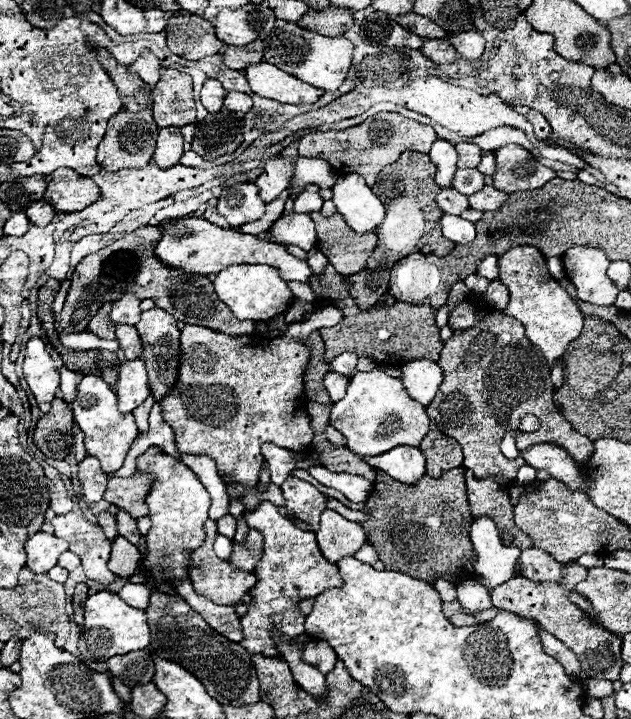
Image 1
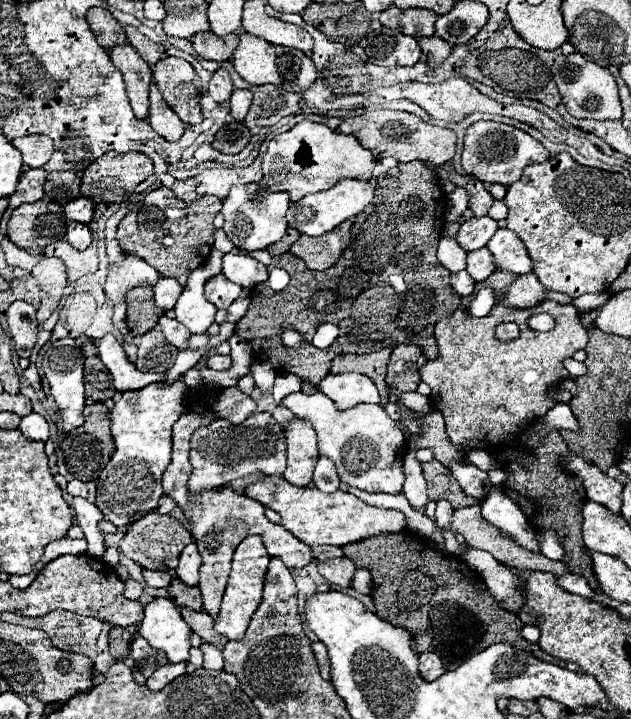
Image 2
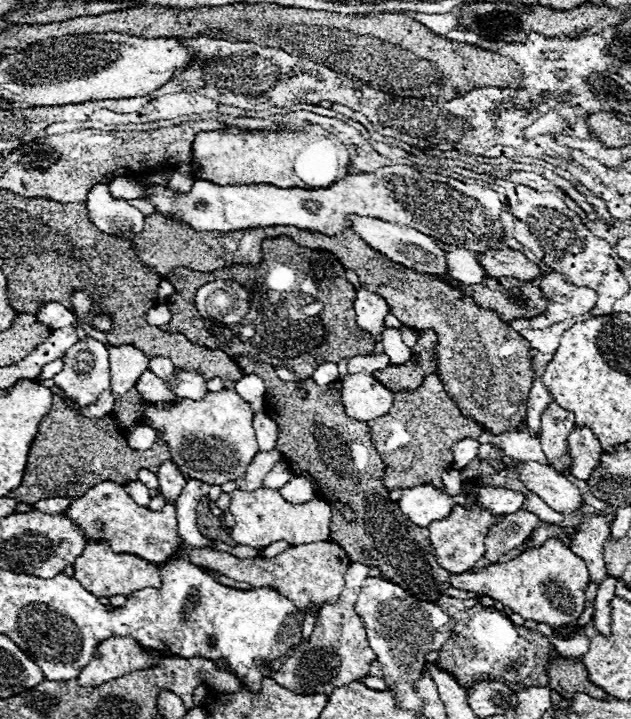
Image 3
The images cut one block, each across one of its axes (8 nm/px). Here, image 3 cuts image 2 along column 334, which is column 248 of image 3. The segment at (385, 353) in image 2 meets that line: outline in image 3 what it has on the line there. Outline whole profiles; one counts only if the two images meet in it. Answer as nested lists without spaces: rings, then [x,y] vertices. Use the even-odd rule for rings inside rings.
[[[236,356],[234,360],[238,360],[242,372],[258,374],[266,382],[264,412],[278,424],[278,446],[292,472],[308,478],[316,488],[316,496],[334,496],[356,512],[358,522],[350,524],[334,508],[332,540],[346,550],[352,562],[380,568],[390,580],[402,584],[400,588],[418,600],[438,602],[442,592],[450,586],[450,572],[438,566],[428,538],[428,528],[412,524],[400,512],[398,504],[388,498],[388,490],[384,486],[384,462],[372,444],[366,422],[352,420],[346,414],[340,398],[342,384],[336,380],[330,386],[318,386],[312,378],[302,382],[284,382],[268,364],[248,356]],[[298,388],[306,390],[304,398],[298,396]],[[362,550],[368,552],[368,560],[360,554]]]

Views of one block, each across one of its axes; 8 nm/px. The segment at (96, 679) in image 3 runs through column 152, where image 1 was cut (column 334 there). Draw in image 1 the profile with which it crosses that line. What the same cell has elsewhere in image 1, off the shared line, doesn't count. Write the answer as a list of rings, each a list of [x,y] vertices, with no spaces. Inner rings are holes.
[[[316,640],[316,642],[308,642],[306,650],[302,652],[302,660],[314,668],[318,668],[320,672],[328,674],[334,664],[336,664],[336,652],[332,652],[330,644],[324,644],[322,640]]]

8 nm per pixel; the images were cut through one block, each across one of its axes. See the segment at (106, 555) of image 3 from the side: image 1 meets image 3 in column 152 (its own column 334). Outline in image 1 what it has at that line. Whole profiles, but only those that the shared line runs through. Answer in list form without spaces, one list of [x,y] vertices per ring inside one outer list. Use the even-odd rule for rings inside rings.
[[[262,502],[258,510],[244,514],[244,520],[250,528],[256,528],[264,534],[264,552],[254,568],[256,586],[250,590],[252,602],[248,604],[248,612],[240,618],[242,624],[242,640],[240,646],[250,654],[262,654],[266,658],[278,658],[280,650],[276,650],[276,640],[272,630],[278,630],[284,640],[292,640],[304,632],[304,616],[298,608],[298,602],[306,598],[316,598],[320,592],[328,588],[340,588],[342,580],[336,564],[324,560],[318,550],[316,536],[312,532],[298,530],[286,516],[278,514],[274,504]]]

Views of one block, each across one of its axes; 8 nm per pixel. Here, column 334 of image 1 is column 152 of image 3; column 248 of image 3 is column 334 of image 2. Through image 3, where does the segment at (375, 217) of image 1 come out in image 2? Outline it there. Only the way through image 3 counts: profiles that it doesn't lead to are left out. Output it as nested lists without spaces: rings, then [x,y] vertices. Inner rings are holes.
[[[346,178],[346,180],[338,180],[332,188],[324,190],[324,192],[316,192],[316,194],[306,194],[302,200],[292,202],[286,220],[288,226],[306,234],[306,236],[322,236],[324,232],[334,230],[338,224],[342,224],[344,220],[360,214],[374,198],[374,188],[370,180],[358,180],[358,178]]]

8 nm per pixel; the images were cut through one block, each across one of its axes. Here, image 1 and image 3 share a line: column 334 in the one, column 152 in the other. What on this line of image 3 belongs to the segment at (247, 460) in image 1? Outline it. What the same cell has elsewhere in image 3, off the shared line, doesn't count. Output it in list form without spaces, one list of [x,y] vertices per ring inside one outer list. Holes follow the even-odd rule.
[[[158,304],[156,308],[150,308],[146,320],[148,320],[150,324],[154,324],[154,326],[168,324],[168,320],[170,320],[170,310],[168,310],[164,304]]]

